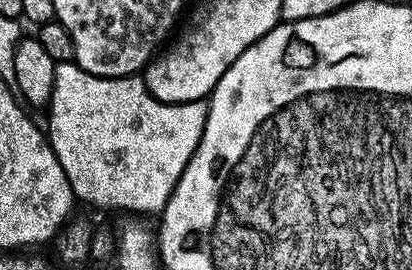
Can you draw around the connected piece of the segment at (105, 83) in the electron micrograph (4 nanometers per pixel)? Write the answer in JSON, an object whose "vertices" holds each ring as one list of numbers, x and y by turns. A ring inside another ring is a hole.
{"vertices":[[57,62,54,92,46,107,46,137,54,156,72,180,77,199,97,202,100,206,117,206,120,210,141,210,144,214,163,211,170,200,186,164,194,156,204,135,208,103,163,102,150,93,143,77,103,78,86,72,75,62]]}

